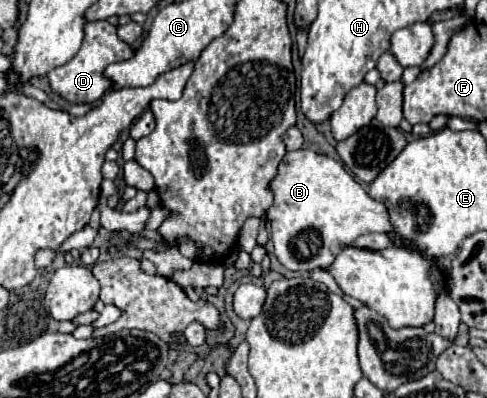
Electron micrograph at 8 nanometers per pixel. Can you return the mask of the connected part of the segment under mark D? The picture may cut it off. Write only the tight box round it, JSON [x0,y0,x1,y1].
[48,21,134,103]

